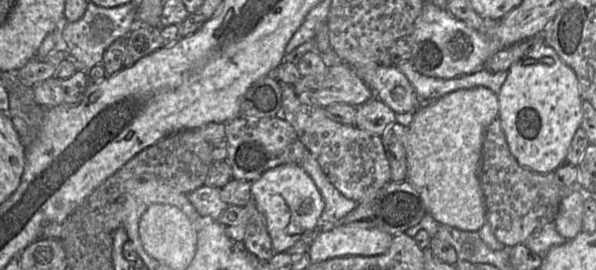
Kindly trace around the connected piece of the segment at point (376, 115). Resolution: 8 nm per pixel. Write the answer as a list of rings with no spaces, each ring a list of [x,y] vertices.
[[[377,97],[356,107],[355,127],[382,136],[396,122],[396,114]]]

